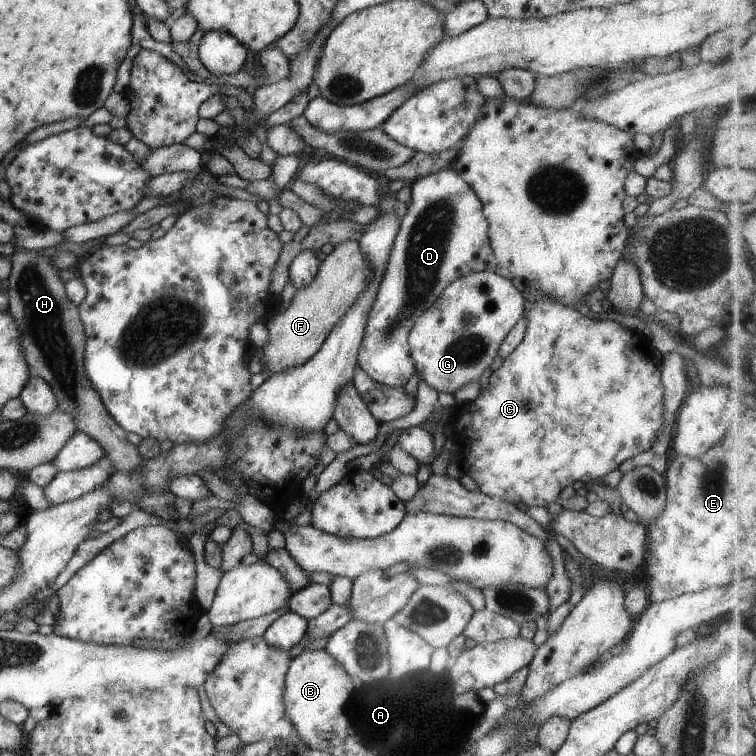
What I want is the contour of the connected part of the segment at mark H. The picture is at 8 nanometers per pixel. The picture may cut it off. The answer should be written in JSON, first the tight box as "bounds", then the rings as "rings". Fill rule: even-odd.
{"bounds":[7,247,142,472],"rings":[[[15,247],[11,256],[11,274],[7,276],[7,298],[9,298],[9,314],[13,316],[21,334],[21,352],[29,366],[30,375],[45,380],[57,404],[57,410],[67,412],[75,420],[75,430],[91,436],[103,450],[103,457],[109,459],[111,468],[115,472],[131,472],[141,466],[142,457],[138,453],[134,438],[123,431],[106,412],[97,392],[93,390],[83,367],[85,336],[81,322],[79,322],[77,305],[72,304],[65,294],[63,282],[57,270],[53,270],[51,260],[41,256],[35,250],[25,250]]]}

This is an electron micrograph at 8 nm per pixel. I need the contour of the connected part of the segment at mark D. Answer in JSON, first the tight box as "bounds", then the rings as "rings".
{"bounds":[356,166,498,387],"rings":[[[451,166],[410,182],[409,187],[411,196],[406,205],[407,212],[401,217],[399,232],[393,240],[383,278],[377,286],[375,300],[369,308],[356,360],[366,376],[369,376],[375,383],[388,387],[404,386],[414,372],[413,360],[409,356],[407,346],[407,336],[417,316],[429,304],[435,302],[439,292],[451,280],[460,278],[469,272],[494,272],[498,266],[488,244],[487,222],[481,214],[482,203]]]}

